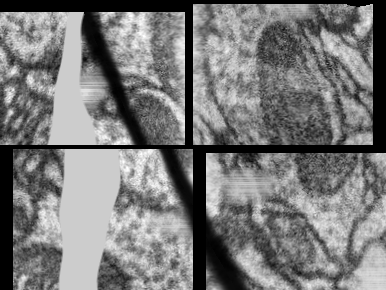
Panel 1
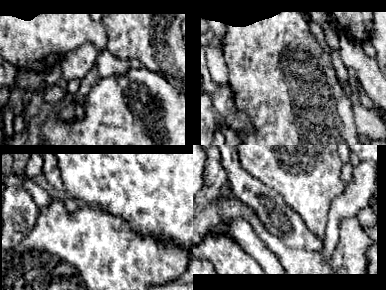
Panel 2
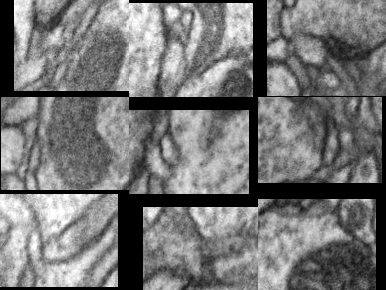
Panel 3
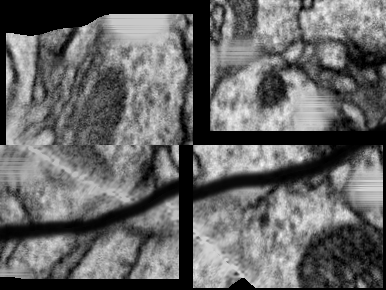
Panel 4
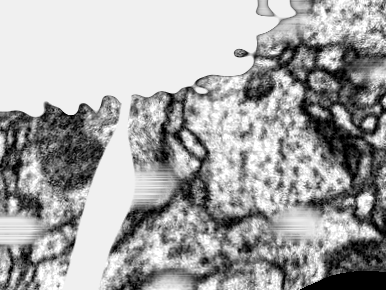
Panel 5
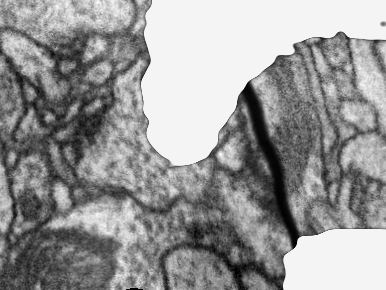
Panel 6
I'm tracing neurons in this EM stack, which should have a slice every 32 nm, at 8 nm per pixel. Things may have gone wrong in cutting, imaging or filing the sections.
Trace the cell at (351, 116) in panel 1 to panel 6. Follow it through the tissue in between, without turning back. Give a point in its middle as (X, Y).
(357, 113)

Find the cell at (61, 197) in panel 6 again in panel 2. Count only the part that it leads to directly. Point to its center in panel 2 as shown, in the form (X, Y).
(39, 195)

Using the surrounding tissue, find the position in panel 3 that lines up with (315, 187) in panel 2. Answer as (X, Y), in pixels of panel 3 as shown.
(49, 199)

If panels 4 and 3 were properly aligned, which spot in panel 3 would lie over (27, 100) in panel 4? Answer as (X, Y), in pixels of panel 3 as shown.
(22, 59)

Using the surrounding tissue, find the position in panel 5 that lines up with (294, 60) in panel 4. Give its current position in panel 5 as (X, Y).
(286, 62)

